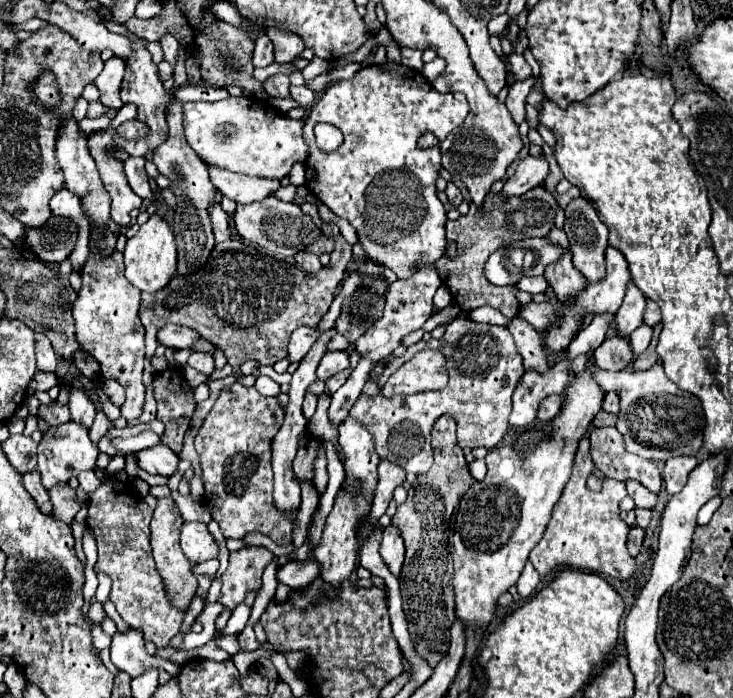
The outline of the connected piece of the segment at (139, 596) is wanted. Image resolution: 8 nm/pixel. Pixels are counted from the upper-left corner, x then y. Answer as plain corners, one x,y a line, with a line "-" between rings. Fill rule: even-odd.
108,477
102,481
102,485
90,493
90,503
88,503
88,529
96,535
98,541
98,563
96,569
106,573
112,579
112,591
110,591
110,601
116,605
116,611
120,617
134,629
140,629
144,633
146,641
152,641
156,647
166,647
170,639
178,633
184,611
174,609
168,601
168,595
164,591
162,577
158,575
152,559
152,549
150,549
150,519
152,519
152,509
136,497
128,485
116,477

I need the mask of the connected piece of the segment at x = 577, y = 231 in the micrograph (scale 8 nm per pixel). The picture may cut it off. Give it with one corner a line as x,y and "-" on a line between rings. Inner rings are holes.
584,197
572,199
566,209
564,233
572,245
574,265
588,281
604,277
604,251
608,247
608,229
598,219
596,209

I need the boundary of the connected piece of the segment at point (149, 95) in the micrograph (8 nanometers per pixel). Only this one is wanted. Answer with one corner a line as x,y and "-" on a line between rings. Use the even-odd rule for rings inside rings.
128,33
126,35
128,39
132,39
132,57
126,57
124,59
124,65
126,65
126,71
124,71
124,79
122,79
122,85
120,85
120,99
122,103
132,103
136,105
138,113
136,113
136,119
146,123
148,125
148,135
142,137
142,139
124,139
124,137
116,137
116,143
132,157
144,157
146,151
154,151
168,135
168,125
166,125
166,117
164,117
164,105
168,103
168,97
170,93
164,91
162,87
162,81
158,79
158,67
154,65
148,49
144,47
144,41
138,39
136,35

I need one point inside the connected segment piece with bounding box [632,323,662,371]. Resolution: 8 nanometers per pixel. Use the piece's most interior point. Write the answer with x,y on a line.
648,358

